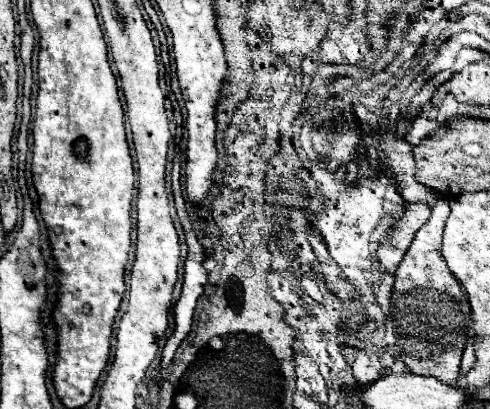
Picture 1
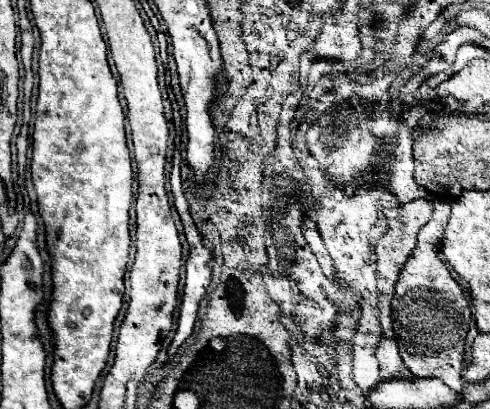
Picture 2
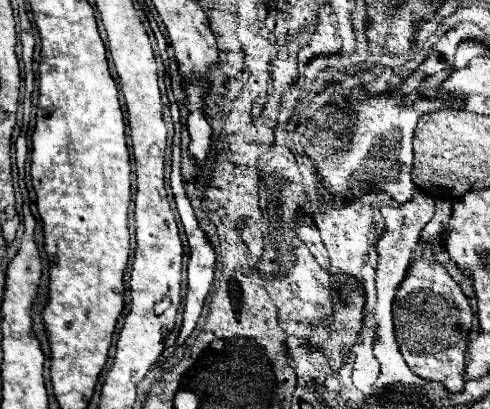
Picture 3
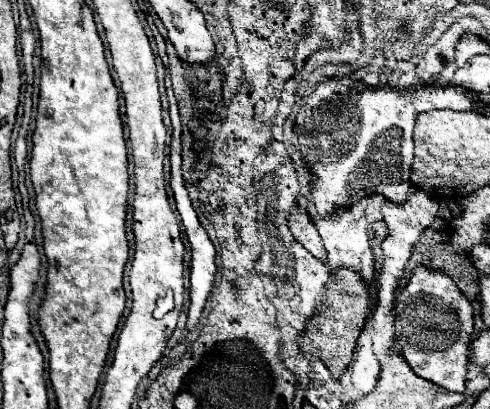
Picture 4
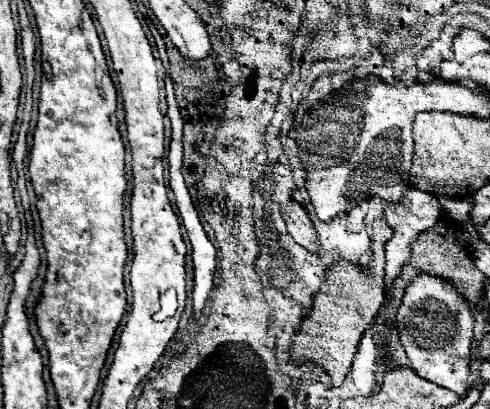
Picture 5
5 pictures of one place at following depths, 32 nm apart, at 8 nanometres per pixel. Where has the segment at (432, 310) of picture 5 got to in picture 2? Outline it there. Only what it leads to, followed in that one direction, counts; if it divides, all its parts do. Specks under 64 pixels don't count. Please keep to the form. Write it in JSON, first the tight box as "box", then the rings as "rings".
{"box":[392,200,472,388],"rings":[[[436,200],[434,214],[420,228],[416,236],[416,246],[410,252],[400,272],[400,278],[396,282],[396,292],[392,298],[392,326],[394,326],[394,336],[400,348],[400,356],[412,374],[424,376],[424,378],[440,378],[450,388],[462,388],[462,360],[464,360],[466,334],[470,328],[472,312],[470,312],[468,296],[464,294],[460,284],[450,276],[448,266],[438,258],[438,248],[440,248],[440,240],[442,240],[448,216],[450,216],[450,202]]]}

